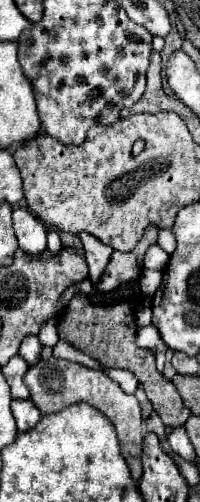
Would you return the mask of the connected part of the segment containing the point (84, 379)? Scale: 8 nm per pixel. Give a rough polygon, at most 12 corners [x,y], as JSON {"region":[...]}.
{"region":[[50,358],[24,384],[42,416],[86,402],[112,422],[132,480],[142,476],[136,396],[104,372]]}

